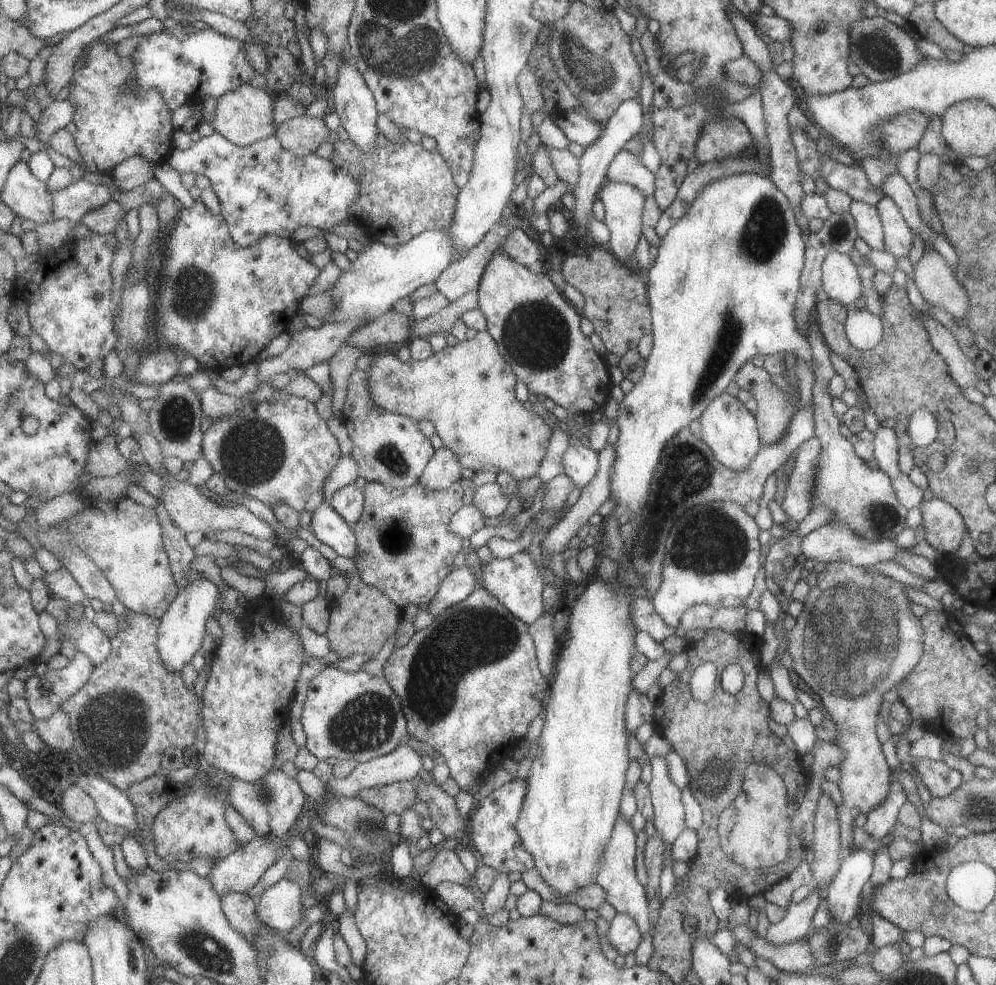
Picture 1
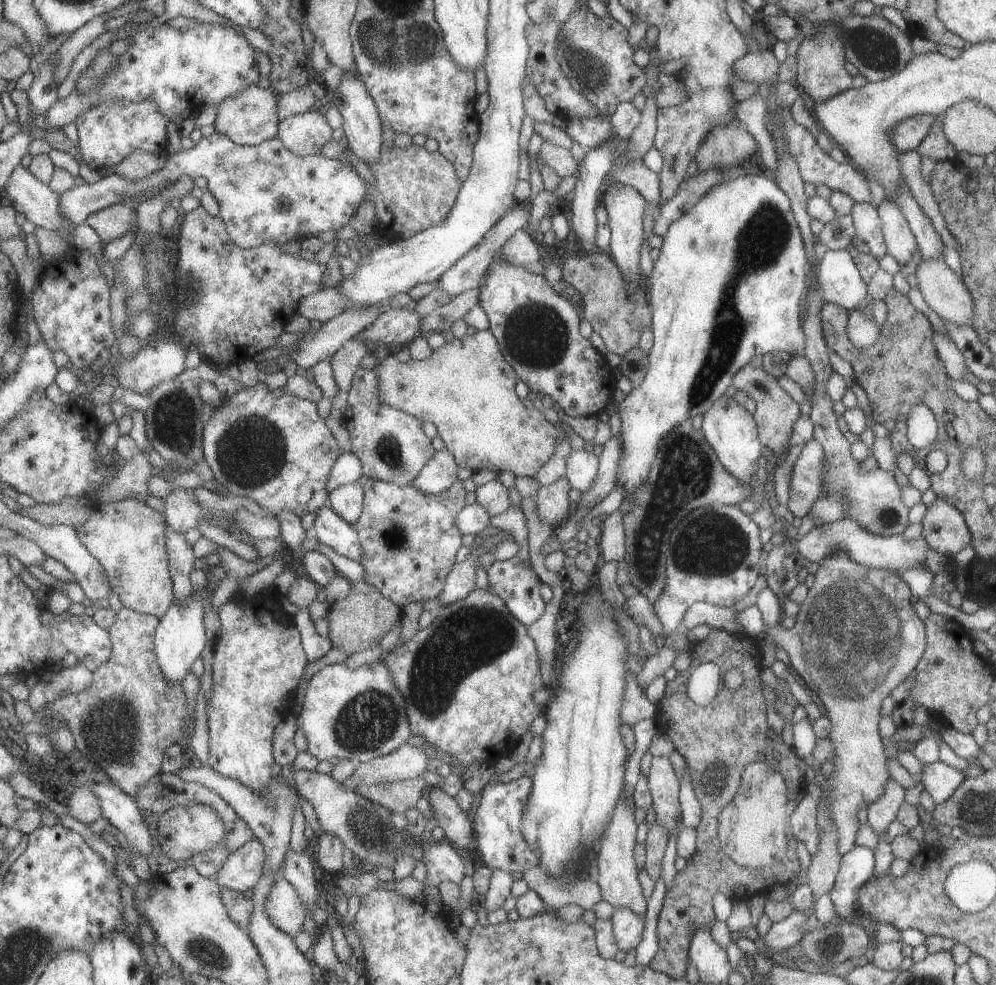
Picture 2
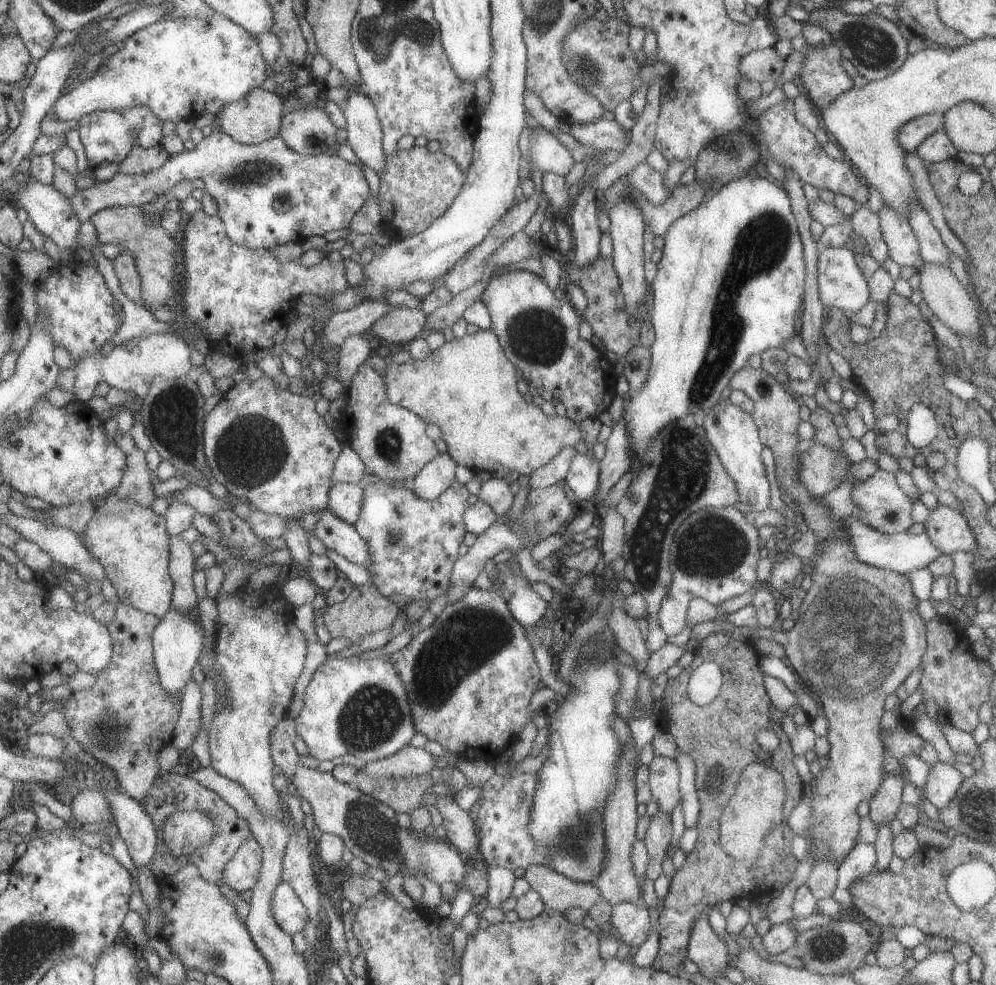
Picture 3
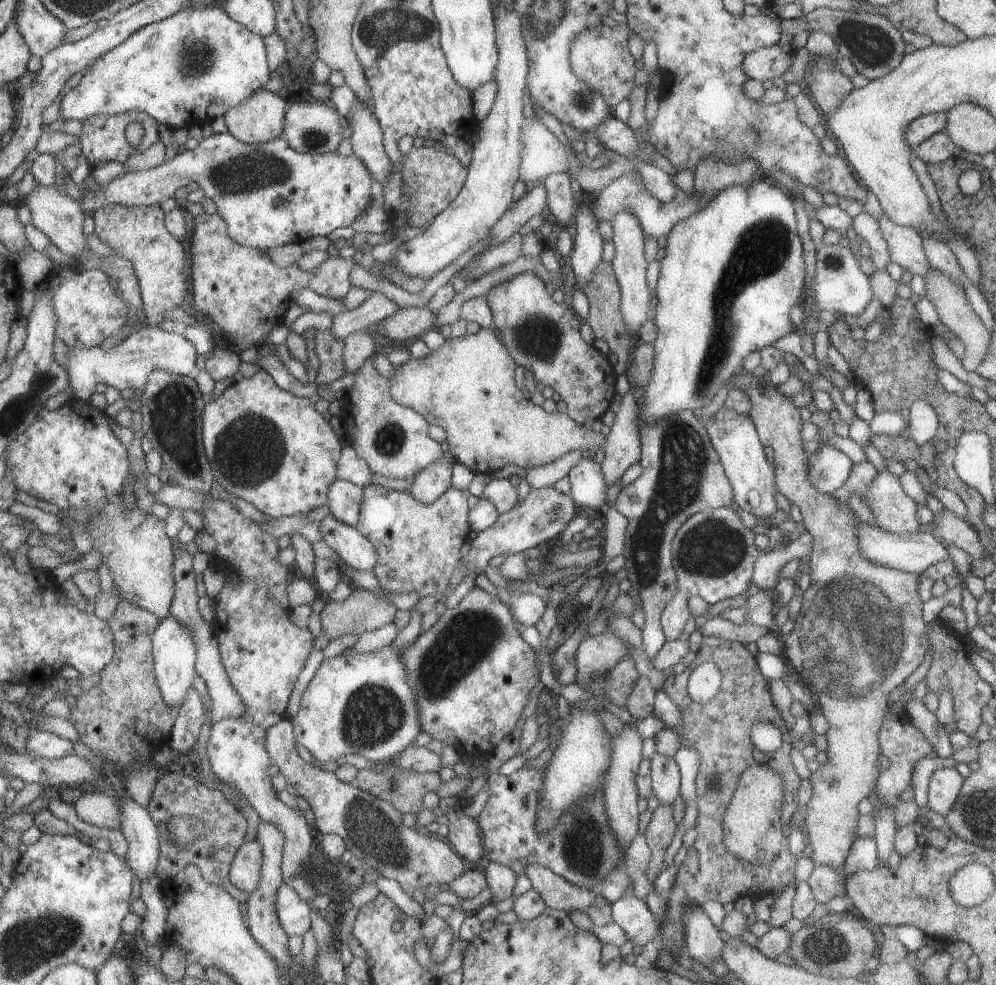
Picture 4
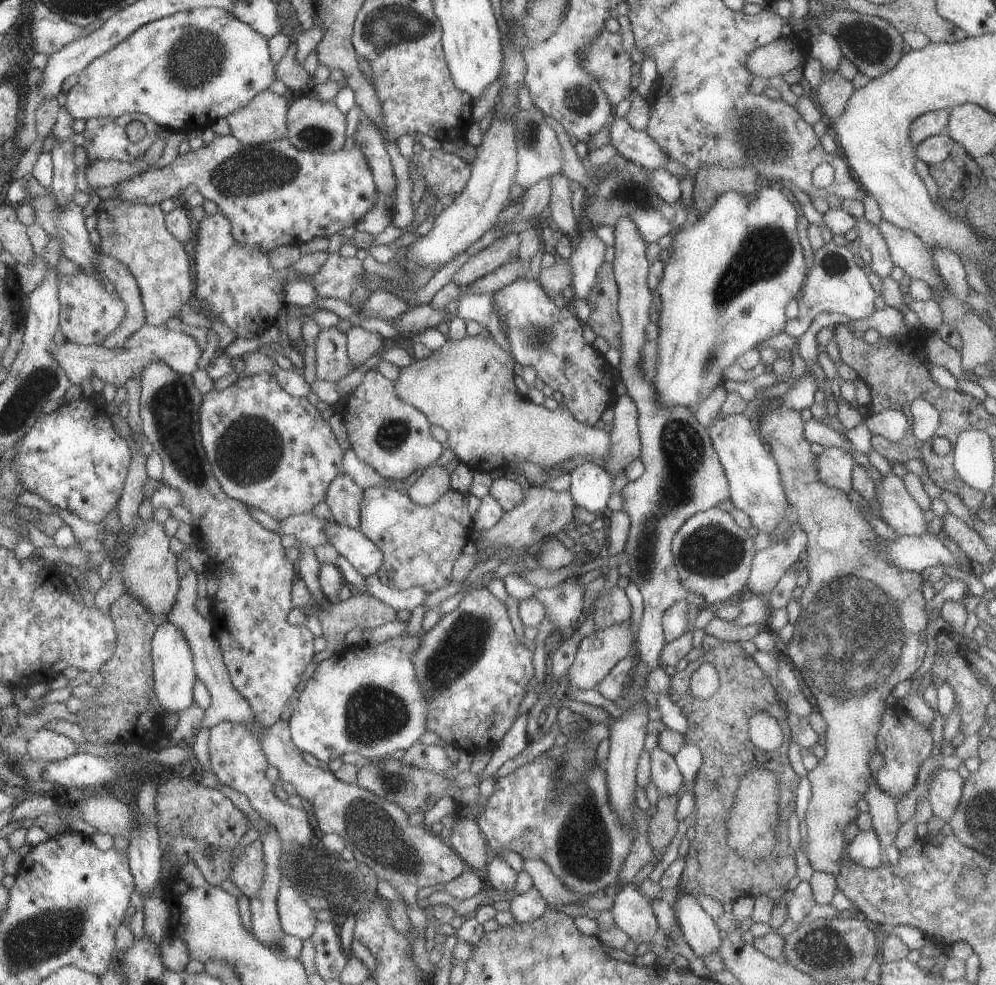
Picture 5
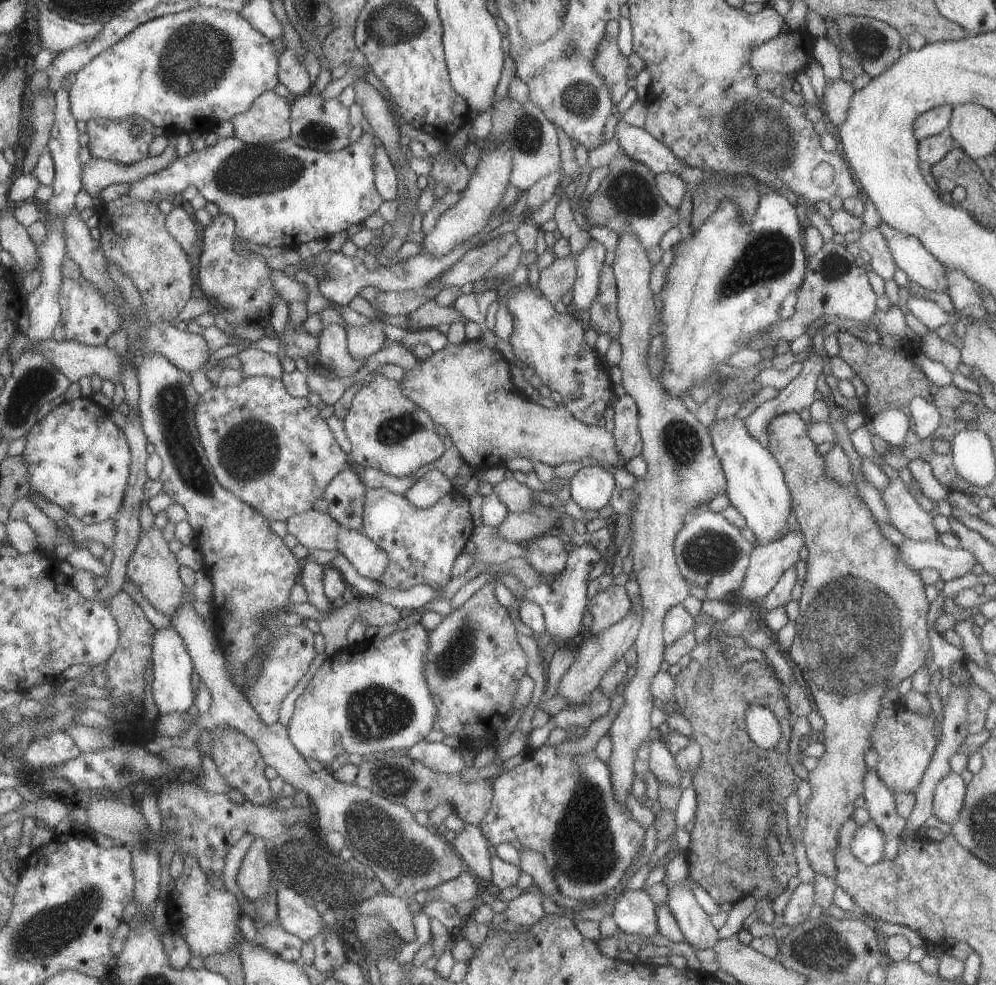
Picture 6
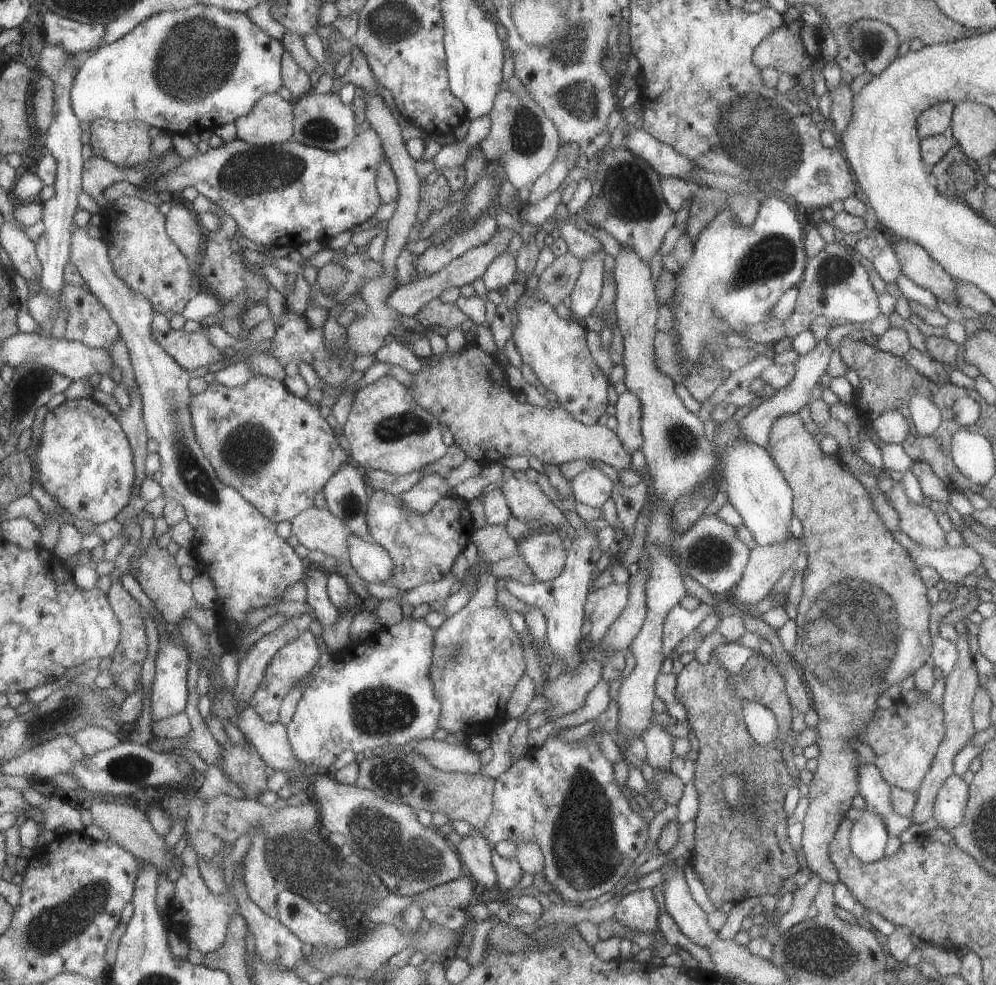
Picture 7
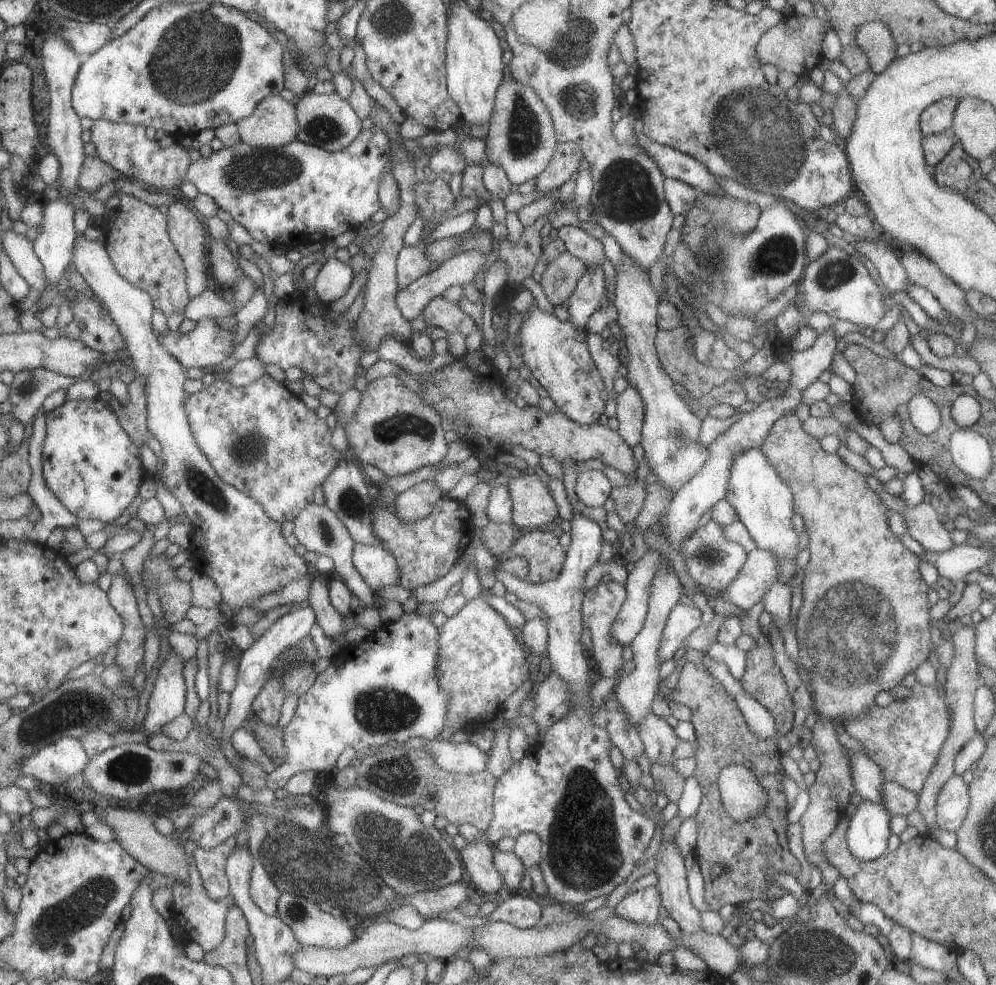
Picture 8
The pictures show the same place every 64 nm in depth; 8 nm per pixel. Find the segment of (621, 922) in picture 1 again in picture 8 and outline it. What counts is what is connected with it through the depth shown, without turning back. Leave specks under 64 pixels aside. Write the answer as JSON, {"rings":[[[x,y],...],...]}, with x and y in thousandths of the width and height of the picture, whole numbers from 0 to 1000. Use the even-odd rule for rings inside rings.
{"rings":[[[657,898],[631,906],[628,912],[618,920],[617,927],[618,930],[624,930],[633,936],[659,938],[663,922],[665,922],[663,905]]]}

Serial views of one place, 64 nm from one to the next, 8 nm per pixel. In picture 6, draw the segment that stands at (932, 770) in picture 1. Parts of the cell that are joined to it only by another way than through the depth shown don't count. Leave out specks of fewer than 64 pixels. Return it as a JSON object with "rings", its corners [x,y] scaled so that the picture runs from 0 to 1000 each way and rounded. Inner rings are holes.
{"rings":[[[960,784],[950,786],[937,806],[937,827],[945,835],[956,837],[966,821],[970,796],[966,788]]]}

